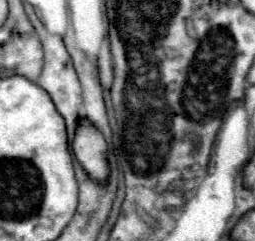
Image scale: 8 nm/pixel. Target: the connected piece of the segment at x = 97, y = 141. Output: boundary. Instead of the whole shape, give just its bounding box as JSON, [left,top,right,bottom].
[71,119,109,183]

